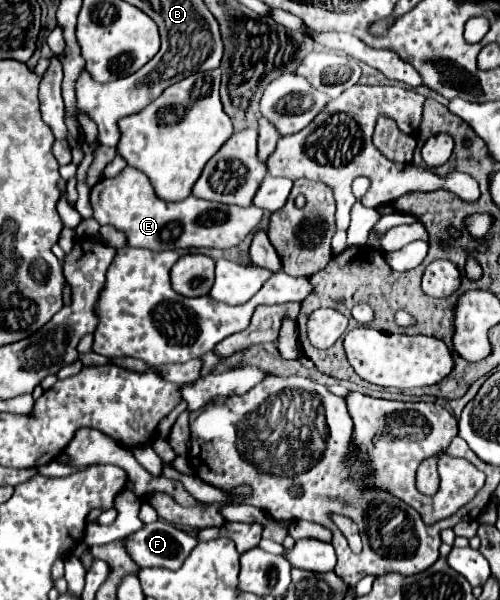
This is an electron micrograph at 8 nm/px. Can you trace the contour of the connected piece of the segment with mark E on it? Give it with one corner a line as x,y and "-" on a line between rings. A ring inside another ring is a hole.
129,166
121,170
115,178
103,178
91,188
91,206
95,210
93,218
99,224
111,224
117,230
123,230
129,238
129,246
149,248
149,250
175,250
175,248
201,248
201,246
203,248
231,248
231,246
241,244
247,234
253,234
263,218
263,210
257,206
241,208
241,206
229,206
221,202
199,200
195,196
189,196
187,200
181,200
181,202
157,200
147,176

